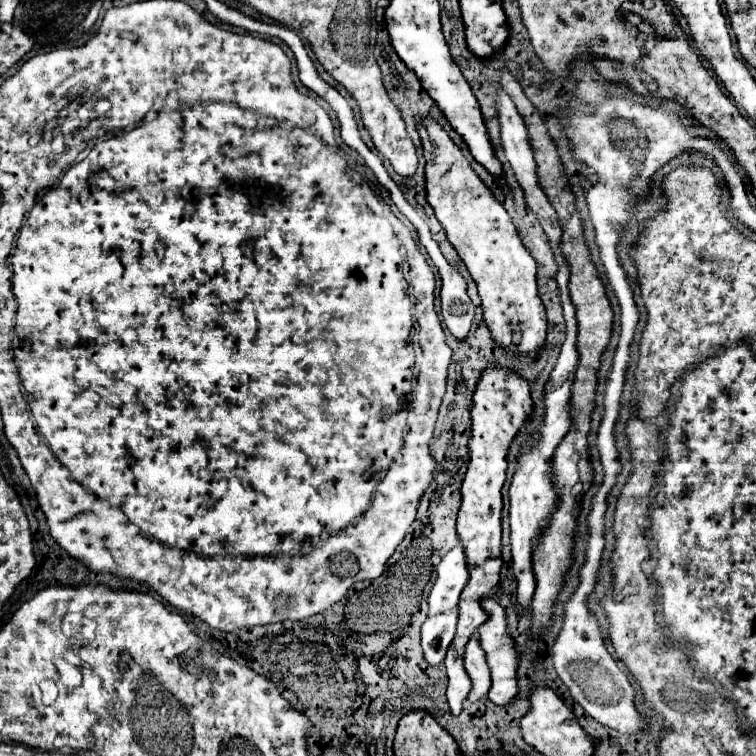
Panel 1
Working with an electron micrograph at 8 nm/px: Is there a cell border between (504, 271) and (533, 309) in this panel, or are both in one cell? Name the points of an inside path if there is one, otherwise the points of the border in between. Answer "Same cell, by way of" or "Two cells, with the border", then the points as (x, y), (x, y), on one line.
Same cell, by way of (514, 294)

